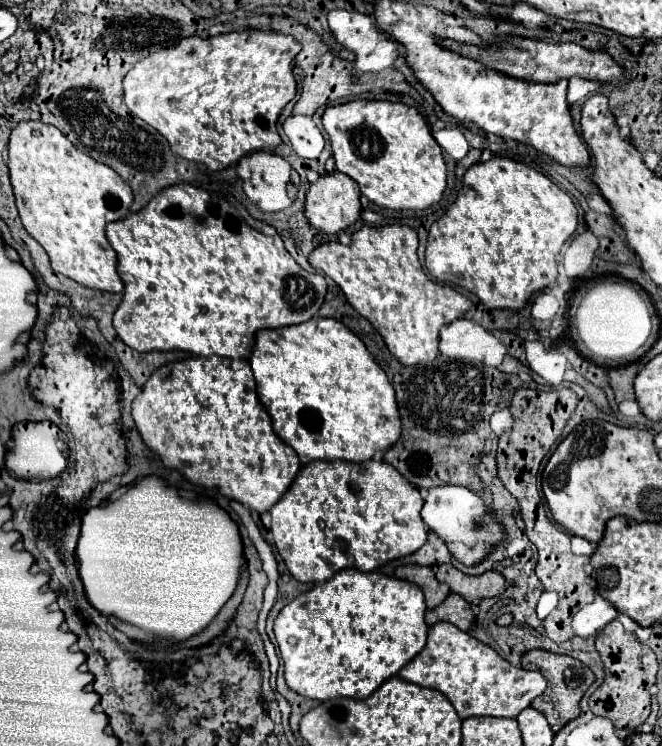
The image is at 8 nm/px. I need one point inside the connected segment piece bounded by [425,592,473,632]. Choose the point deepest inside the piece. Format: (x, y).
(456, 610)

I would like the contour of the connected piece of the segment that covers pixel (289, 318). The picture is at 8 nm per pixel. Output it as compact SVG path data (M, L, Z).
M173 184L163 188L157 196L151 198L151 202L137 214L125 216L121 220L109 222L105 228L107 240L111 244L111 248L117 252L117 274L123 280L123 300L117 306L115 314L113 314L113 328L117 332L117 336L133 350L137 352L151 352L151 350L185 350L185 352L195 352L199 356L225 356L225 358L247 358L251 352L251 342L255 338L257 330L263 328L281 328L281 326L291 326L291 324L301 324L313 316L317 316L325 292L327 292L327 282L321 274L311 274L305 272L293 258L291 254L285 250L281 236L275 232L273 226L263 224L261 226L253 226L253 222L249 224L247 220L241 220L233 214L231 204L223 202L217 196L211 196L207 190L197 188L193 184Z

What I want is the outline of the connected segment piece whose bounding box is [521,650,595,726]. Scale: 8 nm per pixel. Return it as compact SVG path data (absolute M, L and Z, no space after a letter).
M529 650L529 652L525 652L521 656L521 666L525 670L537 670L537 672L541 672L545 676L545 680L547 680L547 694L535 698L531 702L531 706L535 710L539 710L547 718L547 722L551 726L565 726L569 720L573 720L573 718L579 716L579 712L581 712L579 710L579 700L581 700L581 696L585 694L585 690L595 680L593 672L585 664L581 664L579 660L575 660L573 656L551 654L547 650Z

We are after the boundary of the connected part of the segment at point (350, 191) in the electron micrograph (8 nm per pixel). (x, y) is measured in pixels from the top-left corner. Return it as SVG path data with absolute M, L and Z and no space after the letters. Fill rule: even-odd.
M339 172L325 174L315 184L311 184L311 188L307 192L305 218L307 218L309 226L315 230L321 230L325 234L339 234L359 218L359 214L361 214L359 196L361 194L357 190L357 184L349 176L343 176Z

